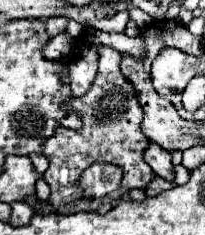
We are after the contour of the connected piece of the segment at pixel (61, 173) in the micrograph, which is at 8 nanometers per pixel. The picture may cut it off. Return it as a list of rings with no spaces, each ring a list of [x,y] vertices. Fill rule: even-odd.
[[[101,47],[97,49],[99,55],[99,71],[95,77],[93,87],[89,89],[89,95],[85,99],[71,99],[69,107],[73,111],[79,111],[83,119],[81,131],[71,131],[65,127],[59,127],[51,139],[43,145],[43,155],[51,161],[49,169],[45,171],[43,179],[51,187],[49,203],[55,213],[71,213],[71,211],[95,211],[101,203],[111,203],[113,199],[119,199],[123,193],[135,189],[135,187],[147,187],[155,175],[151,173],[151,167],[143,159],[143,151],[149,145],[145,135],[141,133],[141,119],[143,111],[137,101],[135,89],[129,81],[125,81],[119,63],[121,53],[113,47]],[[93,163],[111,163],[123,169],[123,179],[117,191],[101,197],[101,199],[87,199],[87,205],[71,205],[79,203],[83,199],[83,193],[79,191],[79,179],[81,173],[91,167]]]

